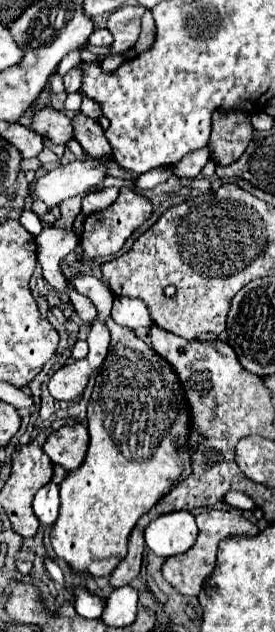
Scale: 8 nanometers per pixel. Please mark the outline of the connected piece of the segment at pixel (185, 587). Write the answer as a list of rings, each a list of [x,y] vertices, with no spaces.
[[[203,511],[201,515],[195,517],[197,519],[197,527],[199,527],[199,537],[193,543],[193,547],[189,551],[185,551],[183,555],[175,555],[169,557],[163,563],[163,577],[183,595],[187,597],[195,597],[201,591],[201,583],[207,575],[211,575],[213,567],[215,567],[215,555],[217,555],[217,545],[221,539],[231,537],[231,535],[257,535],[259,529],[257,525],[253,525],[251,521],[247,521],[241,513],[237,511]]]

